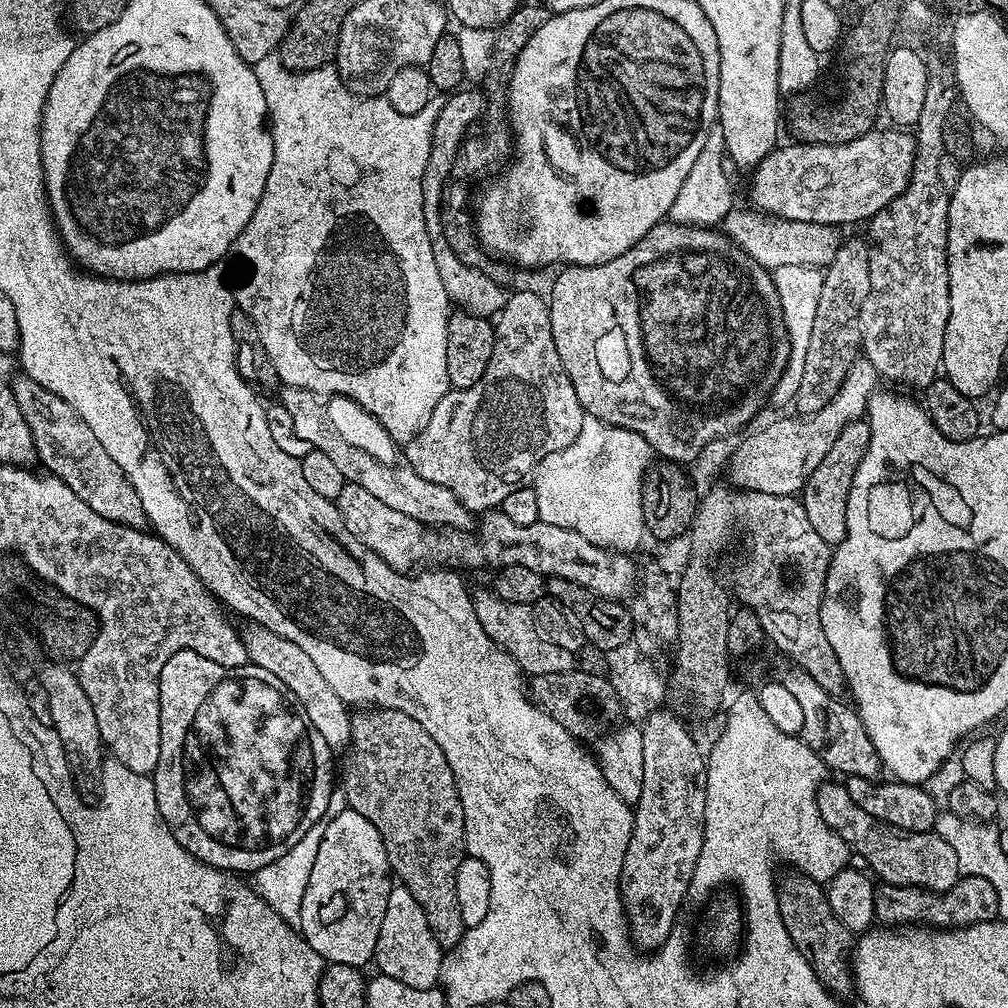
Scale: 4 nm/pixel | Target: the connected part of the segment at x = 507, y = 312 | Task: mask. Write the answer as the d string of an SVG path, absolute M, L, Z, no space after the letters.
M512 292L506 306L494 320L496 341L494 354L490 354L490 362L486 366L486 374L474 382L469 388L452 388L434 406L434 414L430 414L430 422L403 449L402 456L408 460L407 467L412 468L429 482L438 482L438 486L446 486L473 514L483 514L499 509L501 502L510 494L510 490L521 487L524 480L533 475L536 467L546 458L546 454L554 454L554 450L562 450L578 438L578 430L582 430L585 418L584 407L578 402L578 394L574 394L574 386L562 366L562 358L558 358L558 346L554 346L554 334L548 317L548 302L536 292Z

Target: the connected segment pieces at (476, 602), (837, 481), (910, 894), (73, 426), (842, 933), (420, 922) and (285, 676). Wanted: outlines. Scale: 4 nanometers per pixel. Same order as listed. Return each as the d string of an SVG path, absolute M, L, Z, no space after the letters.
M495 591L475 593L472 596L472 605L478 614L478 622L482 622L482 630L490 634L493 642L519 666L521 673L529 677L542 674L562 674L571 668L577 667L577 657L570 650L562 650L536 624L536 613L531 604L511 604L497 596Z
M861 418L850 422L838 434L834 446L830 446L826 458L818 462L814 474L804 483L802 503L810 526L814 526L822 542L835 546L842 542L846 534L846 502L850 498L850 486L854 486L854 474L858 474L858 462L866 458L866 446L870 446L870 426L867 419Z
M961 875L954 886L945 892L929 892L926 888L898 886L897 884L876 884L874 890L874 910L876 920L884 926L935 926L942 928L965 928L968 924L977 924L997 919L998 898L994 886L986 878Z
M23 374L11 377L14 402L18 402L18 410L22 410L22 418L26 418L26 426L30 426L32 441L36 447L39 463L44 463L51 475L57 476L82 502L102 518L118 522L120 525L143 529L147 525L145 511L141 499L134 486L126 478L126 474L110 454L98 442L98 437L78 418L78 410L70 406L70 402L62 402L58 394L50 394L46 386L38 386L34 378Z
M791 874L779 881L776 889L778 898L778 914L782 914L782 926L786 926L786 934L790 934L790 942L798 946L798 954L810 962L810 970L814 970L824 987L837 998L851 997L854 992L854 977L850 967L850 953L854 947L854 936L834 918L834 910L830 910L828 893L821 881L811 880L803 874Z
M393 886L386 902L386 914L382 917L382 930L378 930L375 967L380 967L377 969L383 975L406 982L406 986L434 988L440 979L441 963L442 949L434 930L430 930L430 922L426 922L426 914L422 914L422 906L418 906L408 888Z
M251 622L245 625L245 628L242 628L242 639L249 661L262 666L262 670L274 674L274 678L279 678L286 685L290 694L294 694L294 698L300 703L300 709L306 714L310 726L314 726L314 730L318 730L318 734L326 738L326 746L333 750L347 749L353 715L350 713L349 705L345 704L342 698L338 698L338 693L330 687L330 682L322 678L310 654L306 654L302 646L294 646L290 638L282 638L282 634L266 626Z

